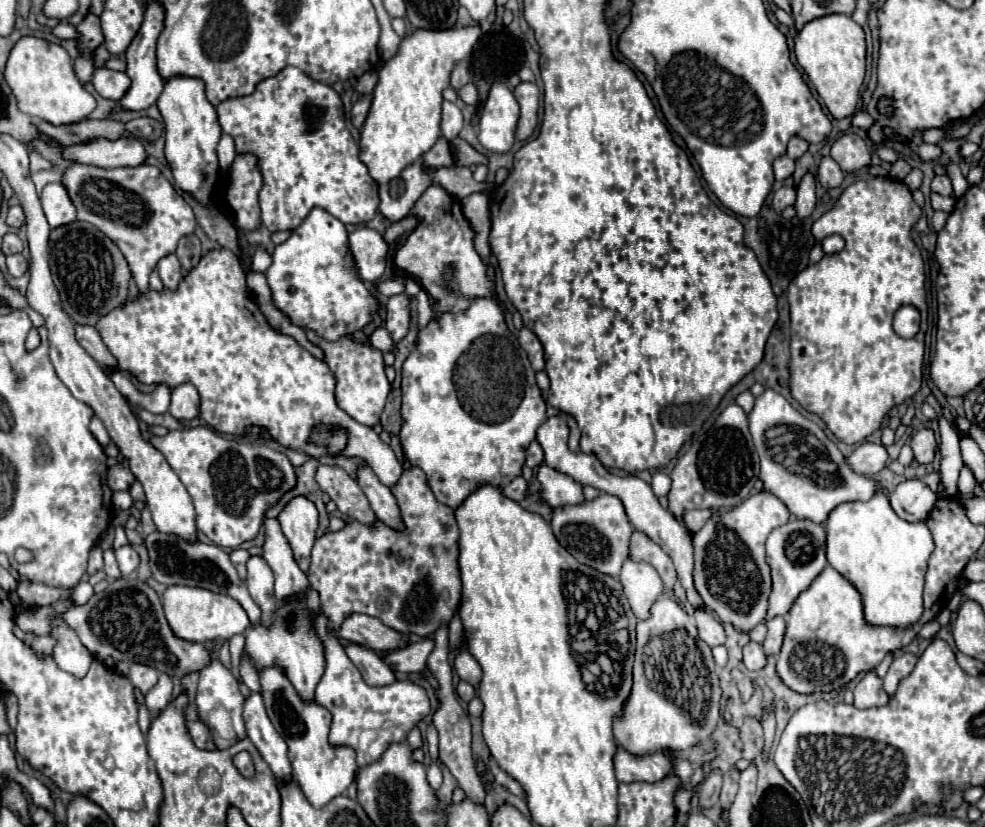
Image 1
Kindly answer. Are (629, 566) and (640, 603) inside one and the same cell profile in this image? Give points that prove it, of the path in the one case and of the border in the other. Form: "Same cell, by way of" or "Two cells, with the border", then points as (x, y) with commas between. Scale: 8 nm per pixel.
Same cell, by way of (640, 585)

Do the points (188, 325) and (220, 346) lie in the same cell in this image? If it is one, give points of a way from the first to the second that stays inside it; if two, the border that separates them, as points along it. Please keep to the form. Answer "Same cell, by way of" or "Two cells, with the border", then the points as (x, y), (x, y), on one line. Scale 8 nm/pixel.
Same cell, by way of (195, 328), (197, 338), (214, 346)

